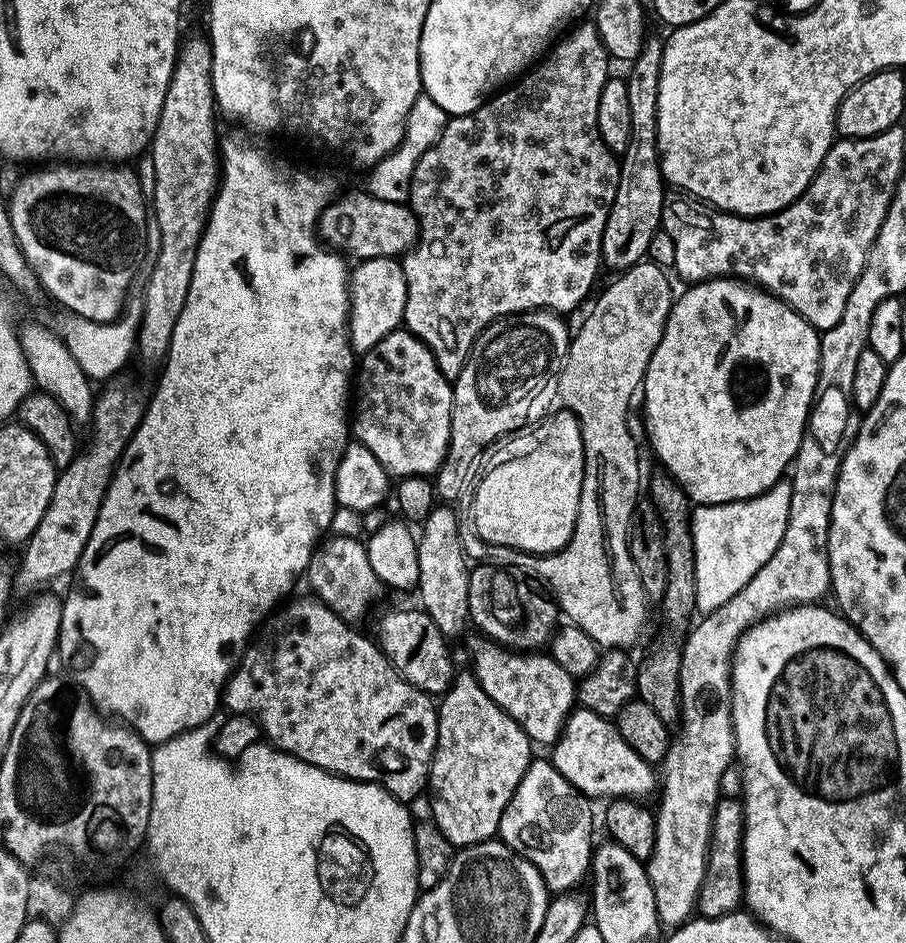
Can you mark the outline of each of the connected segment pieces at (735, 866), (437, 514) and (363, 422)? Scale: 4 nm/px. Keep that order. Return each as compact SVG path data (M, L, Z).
M721 798L712 819L712 837L708 843L708 864L696 899L696 912L705 920L729 916L741 907L744 898L742 841L744 838L744 805L736 798Z
M436 506L432 513L422 521L421 532L418 532L418 570L420 571L419 607L427 612L428 617L438 626L445 638L463 637L464 627L469 627L468 614L468 573L470 560L460 541L462 521L456 517L452 506Z
M397 330L386 334L386 338L382 338L382 342L378 342L378 346L374 346L370 351L363 353L358 360L358 375L354 380L354 436L359 443L365 444L370 450L370 454L374 454L378 462L381 463L385 471L396 478L406 476L426 476L431 477L440 470L440 466L447 456L448 443L451 438L451 408L453 404L453 385L442 374L442 370L438 366L438 362L434 358L431 350L417 338L413 332L407 330Z

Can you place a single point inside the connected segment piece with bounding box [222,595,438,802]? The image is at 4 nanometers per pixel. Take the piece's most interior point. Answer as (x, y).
(334, 700)

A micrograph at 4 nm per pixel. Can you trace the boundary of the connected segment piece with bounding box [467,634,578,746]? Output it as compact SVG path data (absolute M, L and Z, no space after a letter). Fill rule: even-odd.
M483 634L469 635L470 671L486 694L508 716L513 716L537 745L551 746L560 737L568 715L578 700L578 684L572 675L548 654L525 654L488 639Z

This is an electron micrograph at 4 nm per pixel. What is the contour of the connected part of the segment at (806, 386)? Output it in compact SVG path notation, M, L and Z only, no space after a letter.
M720 276L717 280L703 280L701 284L694 284L685 287L685 289L685 292L682 293L681 296L679 293L679 295L675 297L672 309L668 315L668 321L664 327L662 338L650 358L647 370L644 371L644 383L642 385L642 397L644 396L644 428L648 431L648 440L652 443L652 448L656 451L657 458L664 463L663 471L671 476L673 480L677 480L677 482L680 483L680 489L684 491L693 505L729 504L735 500L749 500L773 488L777 482L782 479L785 473L789 471L792 461L796 459L796 451L802 442L802 434L804 433L804 427L808 421L808 411L812 409L812 400L816 396L816 379L818 378L818 370L820 369L820 332L813 328L812 325L806 323L789 304L784 304L777 296L773 296L771 292L765 290L763 287L753 286L751 283L739 278Z

